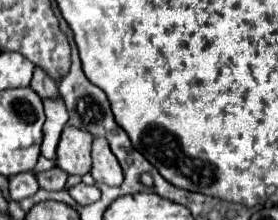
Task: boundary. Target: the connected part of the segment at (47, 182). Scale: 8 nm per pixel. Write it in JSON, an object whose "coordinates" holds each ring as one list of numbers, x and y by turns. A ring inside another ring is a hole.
{"coordinates":[[51,168,49,172,39,174,39,176,37,176,37,182,39,182,39,186,45,188,45,190,61,190,61,188,65,188,67,178,69,178,67,172,63,172,63,170,59,170,59,168]]}

